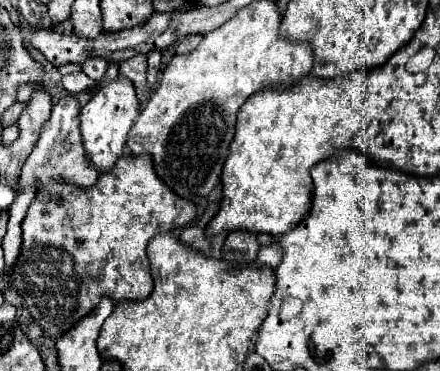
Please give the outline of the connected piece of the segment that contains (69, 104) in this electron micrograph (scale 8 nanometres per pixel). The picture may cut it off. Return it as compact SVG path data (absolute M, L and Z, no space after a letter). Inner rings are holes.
M64 95L52 109L50 119L46 121L40 139L26 159L20 175L20 185L36 185L42 187L52 179L68 179L78 187L92 187L98 181L98 169L90 169L86 165L86 153L82 153L82 133L78 133L78 113L80 103L72 95Z

